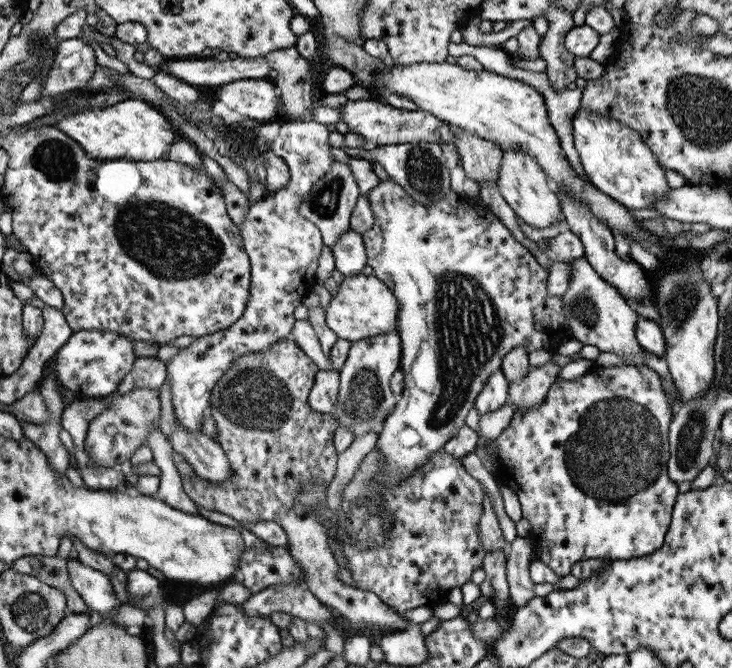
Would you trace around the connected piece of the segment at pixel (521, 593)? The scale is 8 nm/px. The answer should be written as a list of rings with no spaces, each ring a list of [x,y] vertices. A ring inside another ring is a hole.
[[[516,536],[510,543],[510,554],[506,564],[506,579],[510,587],[510,601],[516,607],[530,602],[534,594],[534,582],[530,579],[533,541],[530,537]]]

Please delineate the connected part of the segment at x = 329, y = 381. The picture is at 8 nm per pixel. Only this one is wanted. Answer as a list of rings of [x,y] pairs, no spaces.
[[[322,371],[316,374],[315,384],[309,394],[310,407],[315,412],[330,413],[335,410],[339,398],[340,378],[335,371]]]

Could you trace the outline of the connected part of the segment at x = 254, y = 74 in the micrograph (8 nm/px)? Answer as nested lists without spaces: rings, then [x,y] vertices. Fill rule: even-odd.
[[[237,57],[220,61],[218,58],[166,59],[166,70],[193,87],[216,86],[245,78],[266,78],[272,66],[265,57]]]

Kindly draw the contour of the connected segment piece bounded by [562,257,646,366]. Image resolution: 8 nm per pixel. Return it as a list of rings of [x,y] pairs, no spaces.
[[[586,257],[564,261],[564,264],[568,264],[570,268],[570,283],[562,295],[562,313],[566,316],[574,339],[580,340],[583,344],[597,346],[600,352],[622,355],[626,365],[646,365],[642,362],[642,348],[636,338],[638,313],[633,305],[618,293],[618,289],[598,274]]]

